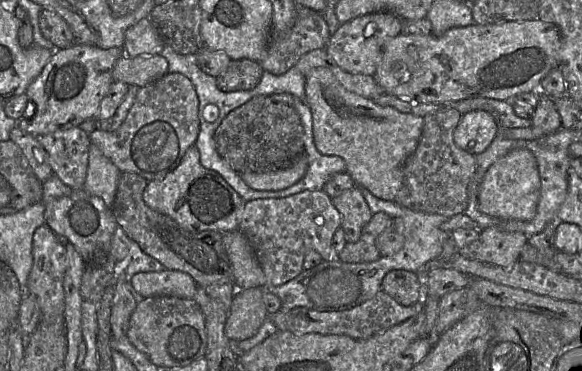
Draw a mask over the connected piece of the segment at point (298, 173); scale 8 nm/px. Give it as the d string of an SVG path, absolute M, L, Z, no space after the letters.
M305 152L289 167L273 172L245 172L242 180L252 189L258 191L284 190L300 181L308 169Z

